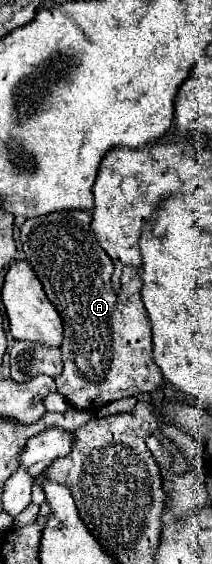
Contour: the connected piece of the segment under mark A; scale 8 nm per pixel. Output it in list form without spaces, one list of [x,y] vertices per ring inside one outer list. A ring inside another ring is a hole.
[[[60,210],[54,214],[44,214],[38,218],[30,218],[22,224],[20,240],[26,258],[34,268],[34,274],[42,282],[46,296],[56,306],[64,322],[64,344],[60,348],[64,372],[56,378],[58,392],[68,400],[72,408],[98,412],[102,406],[114,400],[136,396],[142,392],[154,392],[162,384],[162,372],[152,362],[152,336],[140,294],[140,274],[134,266],[128,266],[122,274],[120,292],[112,290],[110,276],[114,264],[110,256],[100,248],[90,228],[90,222],[90,210]]]

